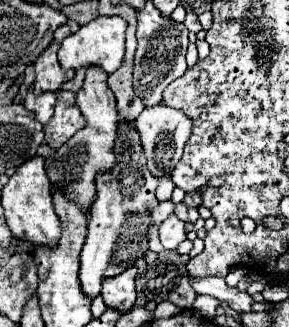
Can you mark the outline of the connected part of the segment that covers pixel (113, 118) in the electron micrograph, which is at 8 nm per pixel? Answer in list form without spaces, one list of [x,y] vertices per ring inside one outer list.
[[[88,68],[86,80],[82,90],[76,94],[76,104],[86,118],[86,126],[76,132],[66,144],[62,144],[54,152],[54,164],[48,164],[46,172],[50,184],[56,190],[62,190],[64,196],[80,206],[82,212],[90,212],[92,202],[96,200],[96,176],[102,172],[110,172],[114,168],[114,142],[118,136],[118,112],[116,112],[116,98],[106,84],[108,74],[102,68]]]

